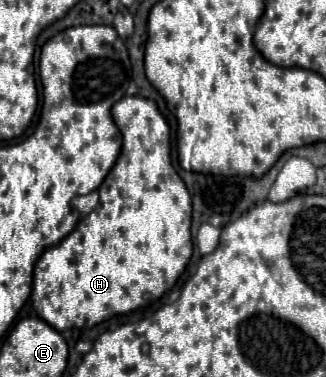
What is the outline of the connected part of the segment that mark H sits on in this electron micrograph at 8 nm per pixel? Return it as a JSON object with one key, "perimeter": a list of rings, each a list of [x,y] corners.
{"perimeter":[[[138,95],[122,97],[112,107],[112,117],[122,133],[122,153],[98,189],[98,205],[80,219],[68,237],[46,249],[34,267],[34,311],[60,333],[72,327],[92,329],[114,315],[126,315],[148,307],[176,285],[192,257],[192,201],[184,181],[170,163],[170,127],[166,119],[160,115],[154,101]]]}

